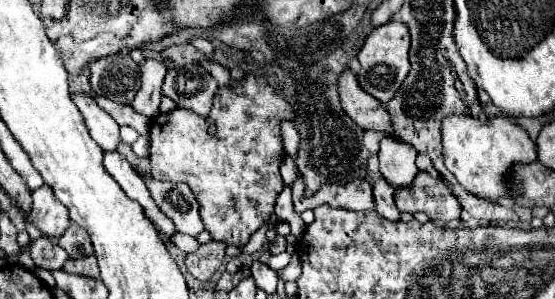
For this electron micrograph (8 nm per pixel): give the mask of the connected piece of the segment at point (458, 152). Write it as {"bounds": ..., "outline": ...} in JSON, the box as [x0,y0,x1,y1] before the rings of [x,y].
{"bounds":[441,114,537,200],"outline":[[[451,114],[441,122],[441,144],[445,166],[455,174],[455,178],[473,194],[499,200],[505,196],[505,174],[513,162],[533,162],[537,160],[535,142],[529,138],[527,130],[511,122],[507,116],[477,118],[471,114]]]}

